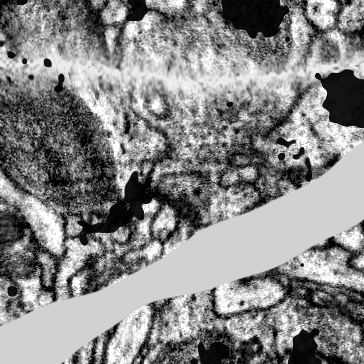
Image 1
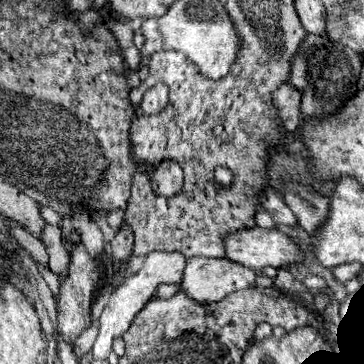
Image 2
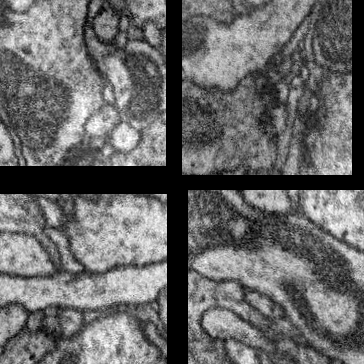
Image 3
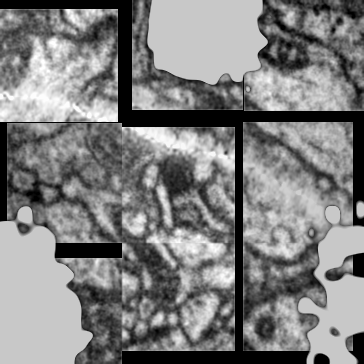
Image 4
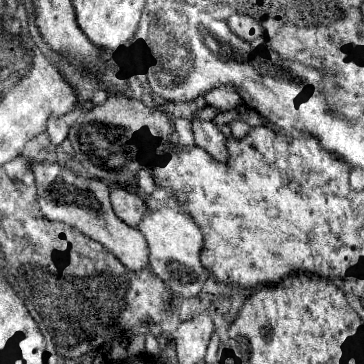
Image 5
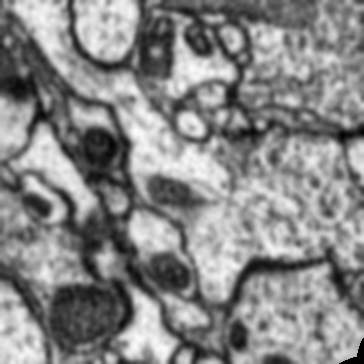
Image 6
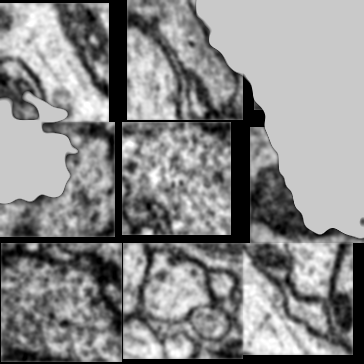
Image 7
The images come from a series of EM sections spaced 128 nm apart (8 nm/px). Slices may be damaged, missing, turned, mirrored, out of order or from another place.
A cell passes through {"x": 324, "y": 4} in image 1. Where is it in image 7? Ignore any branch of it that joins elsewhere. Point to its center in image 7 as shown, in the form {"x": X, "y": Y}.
{"x": 222, "y": 284}

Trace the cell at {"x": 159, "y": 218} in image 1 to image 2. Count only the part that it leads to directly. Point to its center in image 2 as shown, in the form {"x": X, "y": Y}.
{"x": 124, "y": 305}

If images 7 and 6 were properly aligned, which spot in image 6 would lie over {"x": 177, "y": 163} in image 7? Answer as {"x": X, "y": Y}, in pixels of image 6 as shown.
{"x": 303, "y": 46}

